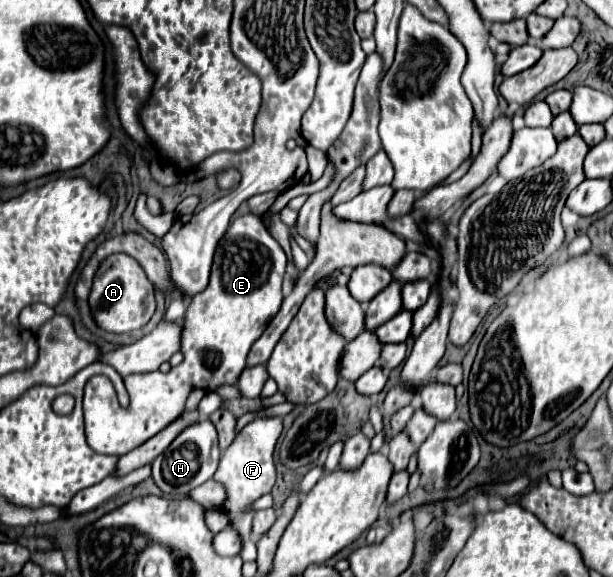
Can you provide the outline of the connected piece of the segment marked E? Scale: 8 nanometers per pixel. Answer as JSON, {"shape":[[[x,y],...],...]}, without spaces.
{"shape":[[[257,215],[237,217],[217,245],[207,289],[197,293],[187,309],[181,339],[183,363],[171,367],[167,373],[128,375],[124,380],[131,397],[127,411],[119,407],[116,391],[106,376],[95,375],[87,381],[83,413],[85,435],[91,449],[103,455],[125,455],[177,419],[193,387],[213,391],[223,383],[235,383],[245,369],[245,357],[251,345],[281,307],[285,267],[287,255],[267,233],[261,219]]]}

